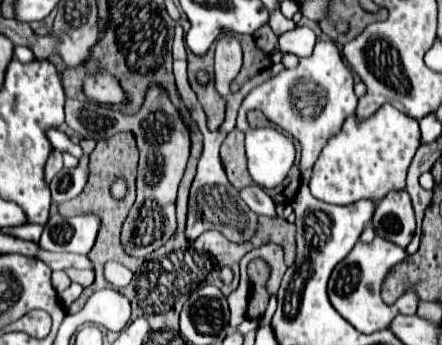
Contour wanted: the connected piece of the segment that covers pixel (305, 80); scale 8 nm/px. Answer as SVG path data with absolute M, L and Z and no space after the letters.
M331 39L317 41L309 57L301 57L299 65L293 69L283 69L279 75L267 79L255 87L241 103L236 119L239 131L245 131L245 115L251 109L259 109L269 121L281 127L287 135L301 143L299 173L305 173L317 161L327 139L339 131L345 117L355 113L357 95L353 93L353 73L345 65L341 51Z

